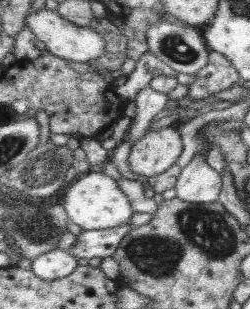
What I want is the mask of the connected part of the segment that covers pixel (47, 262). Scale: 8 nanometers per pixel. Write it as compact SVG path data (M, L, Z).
M61 246L53 251L48 251L32 260L31 271L40 277L53 281L53 279L63 279L71 275L77 269L78 258L73 257L67 250Z

